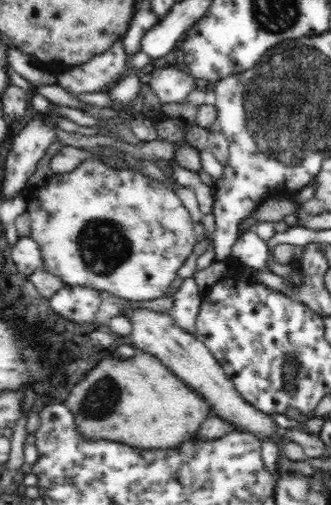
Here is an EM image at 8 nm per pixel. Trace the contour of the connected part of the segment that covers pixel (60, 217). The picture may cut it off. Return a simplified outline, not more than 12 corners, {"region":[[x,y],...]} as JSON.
{"region":[[98,159],[30,193],[66,285],[171,292],[197,243],[166,183]]}

